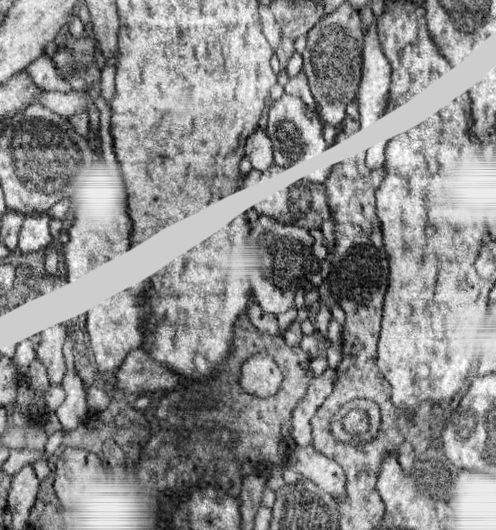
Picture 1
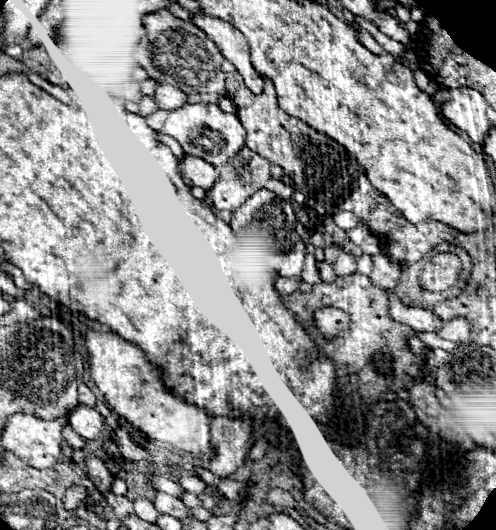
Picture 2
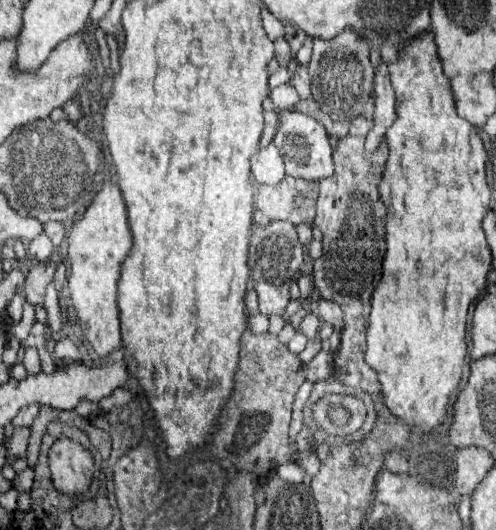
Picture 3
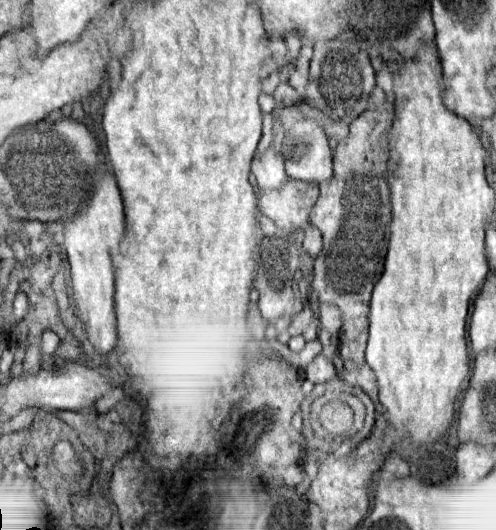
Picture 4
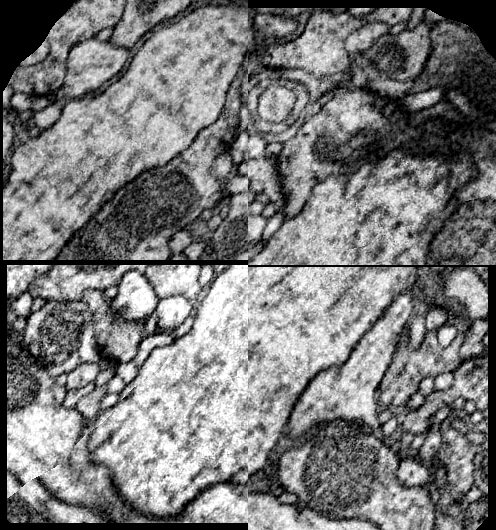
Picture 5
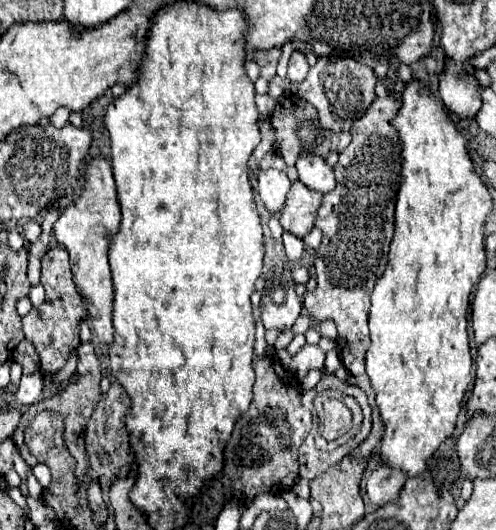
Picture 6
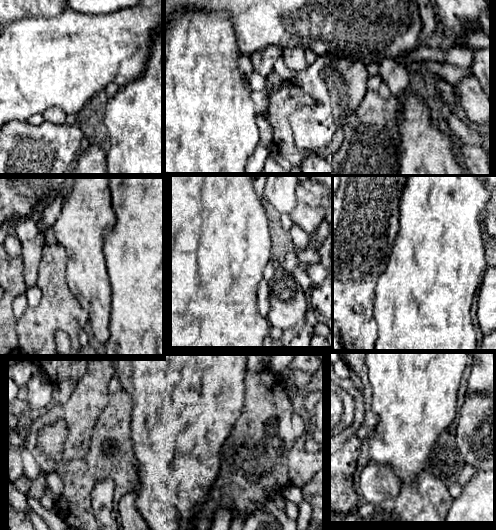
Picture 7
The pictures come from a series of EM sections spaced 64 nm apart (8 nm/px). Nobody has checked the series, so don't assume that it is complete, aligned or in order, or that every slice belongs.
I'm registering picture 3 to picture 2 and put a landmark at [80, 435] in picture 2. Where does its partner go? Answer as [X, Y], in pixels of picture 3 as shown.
[27, 250]

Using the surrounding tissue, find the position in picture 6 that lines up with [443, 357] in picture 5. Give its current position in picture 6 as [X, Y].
[38, 324]

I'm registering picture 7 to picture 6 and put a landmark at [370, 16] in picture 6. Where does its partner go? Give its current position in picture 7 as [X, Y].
[363, 12]

